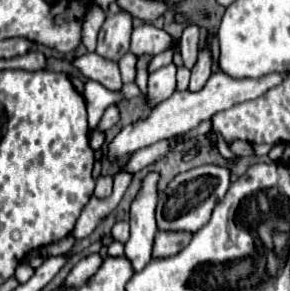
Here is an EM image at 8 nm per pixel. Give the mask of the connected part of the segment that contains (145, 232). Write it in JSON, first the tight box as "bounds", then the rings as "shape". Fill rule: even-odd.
{"bounds":[124,174,158,272],"shape":[[[148,174],[130,208],[130,238],[124,244],[124,256],[130,260],[134,272],[140,272],[152,260],[152,244],[158,232],[154,218],[156,184],[158,174]]]}

